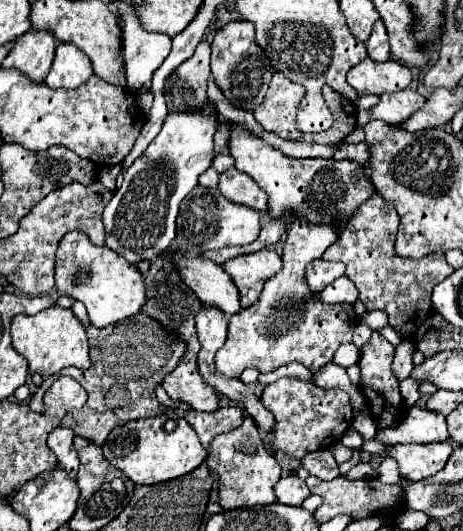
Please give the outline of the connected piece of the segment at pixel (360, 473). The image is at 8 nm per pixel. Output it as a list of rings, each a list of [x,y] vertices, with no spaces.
[[[361,462],[361,464],[357,464],[355,468],[351,468],[349,472],[347,472],[344,476],[350,480],[371,478],[373,475],[373,468],[370,464],[365,464],[365,462]]]

